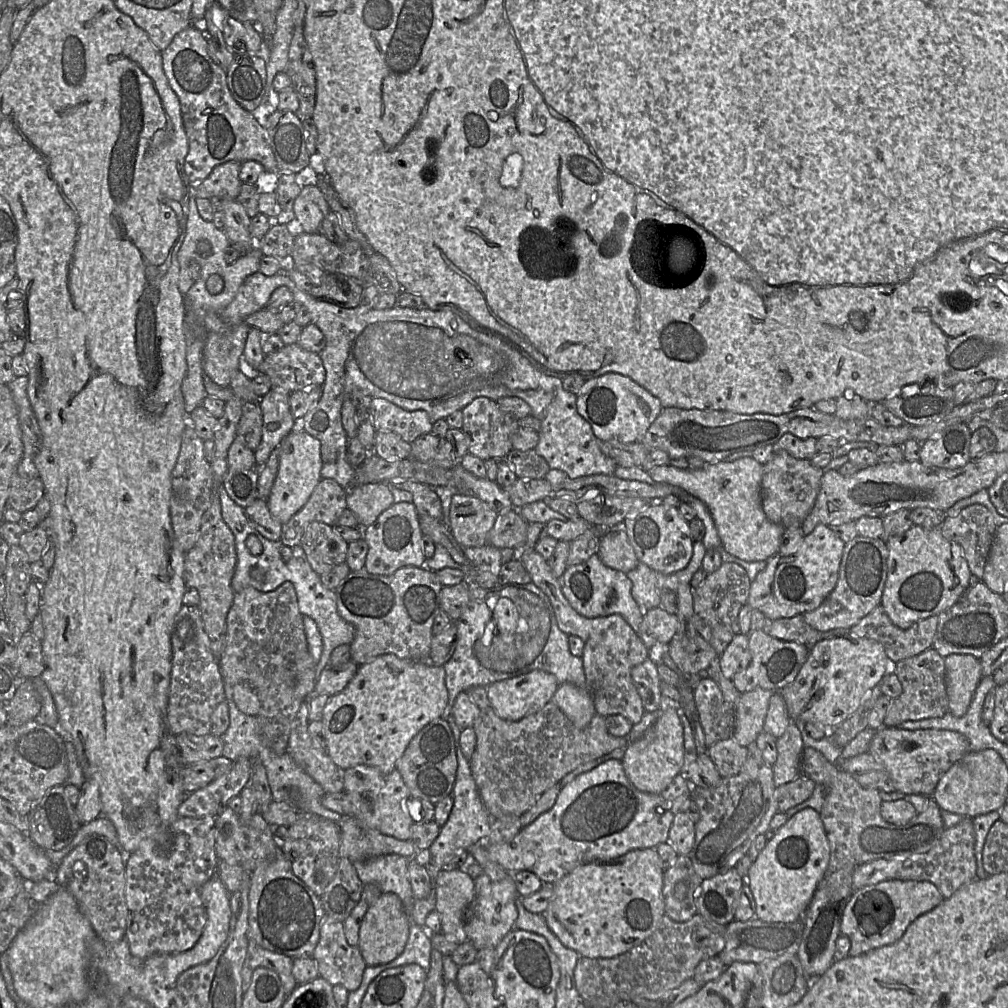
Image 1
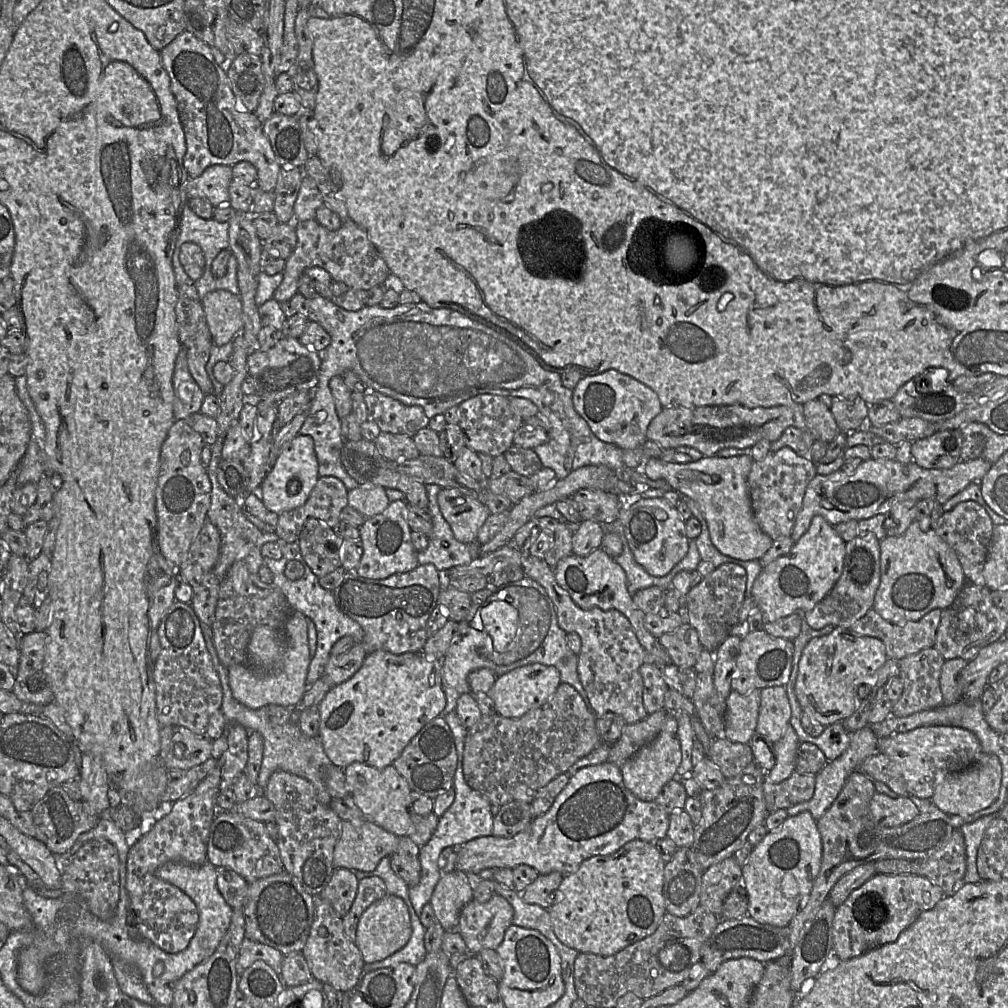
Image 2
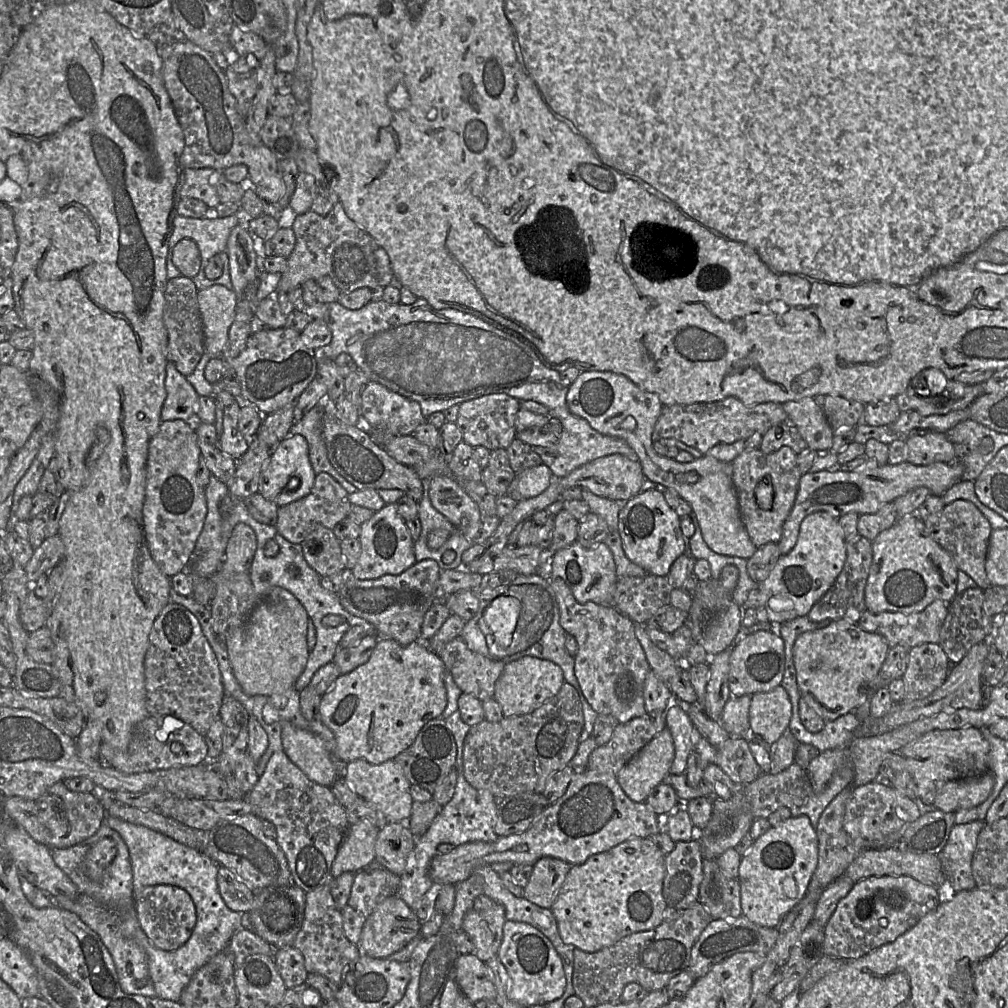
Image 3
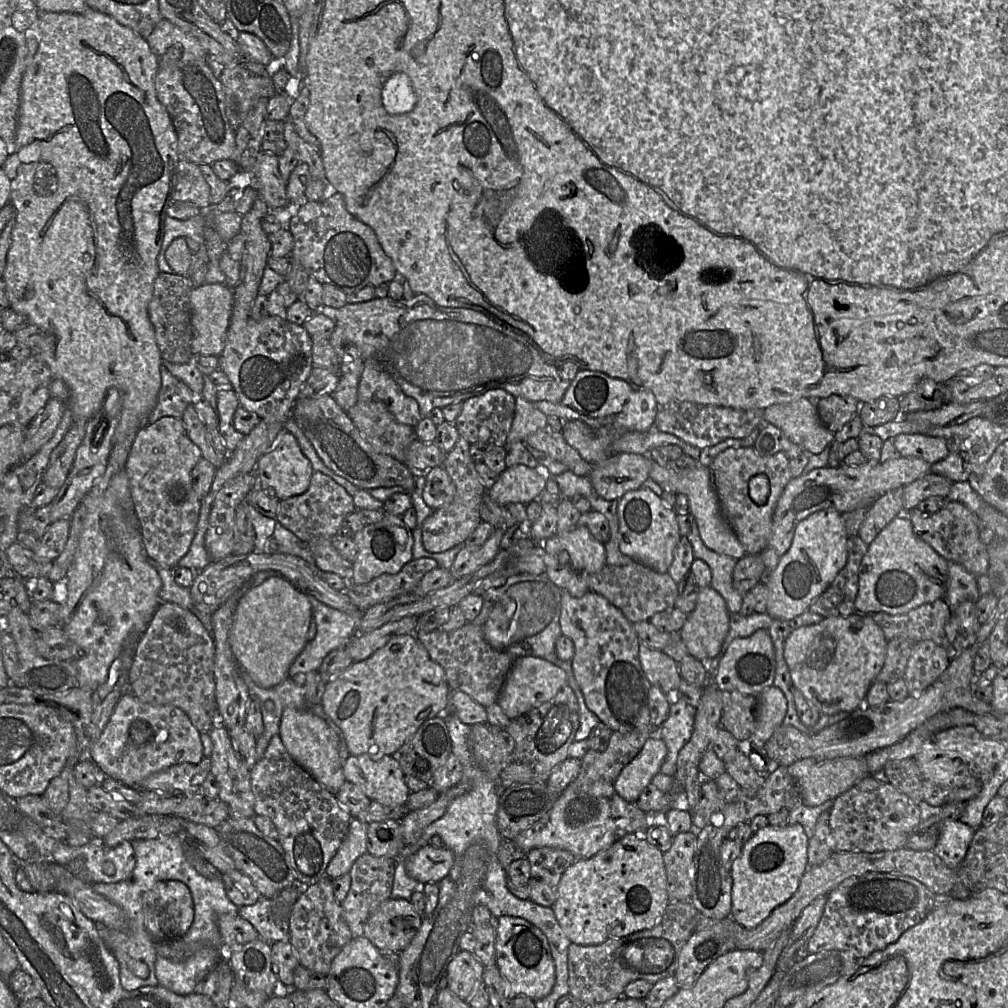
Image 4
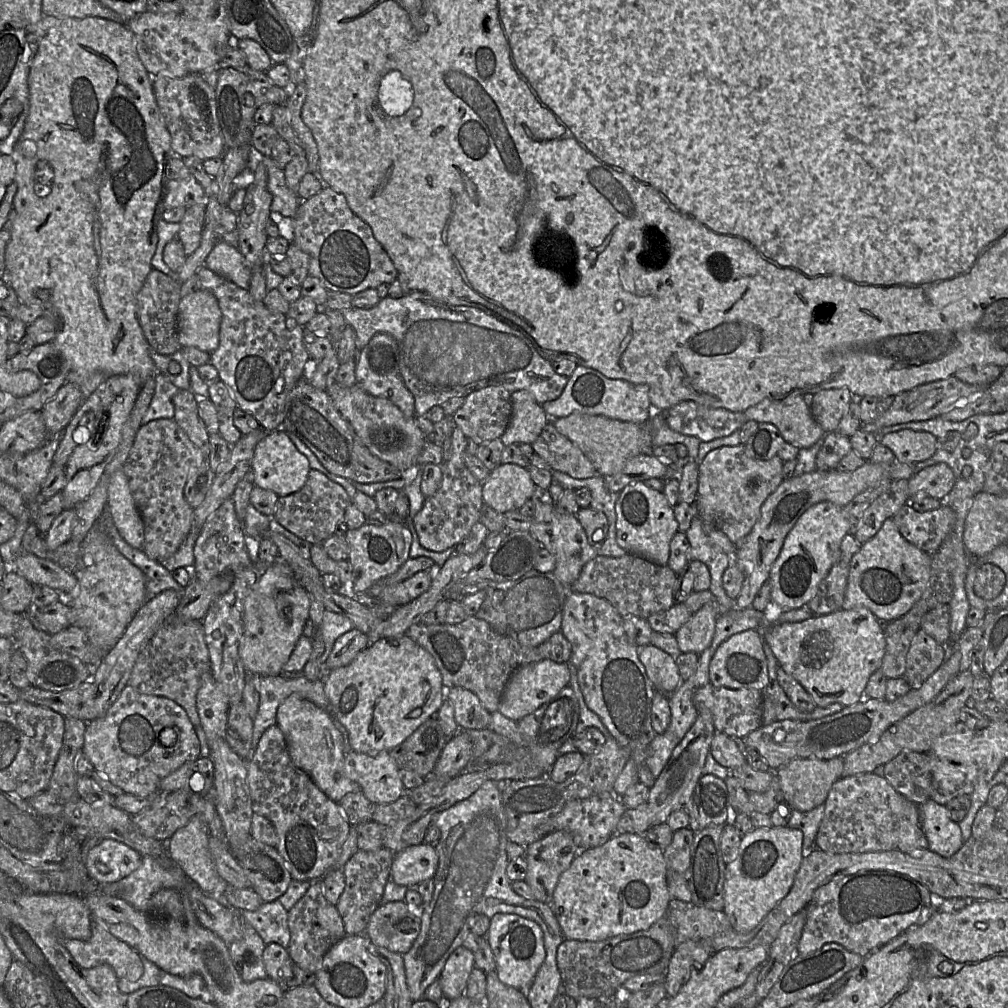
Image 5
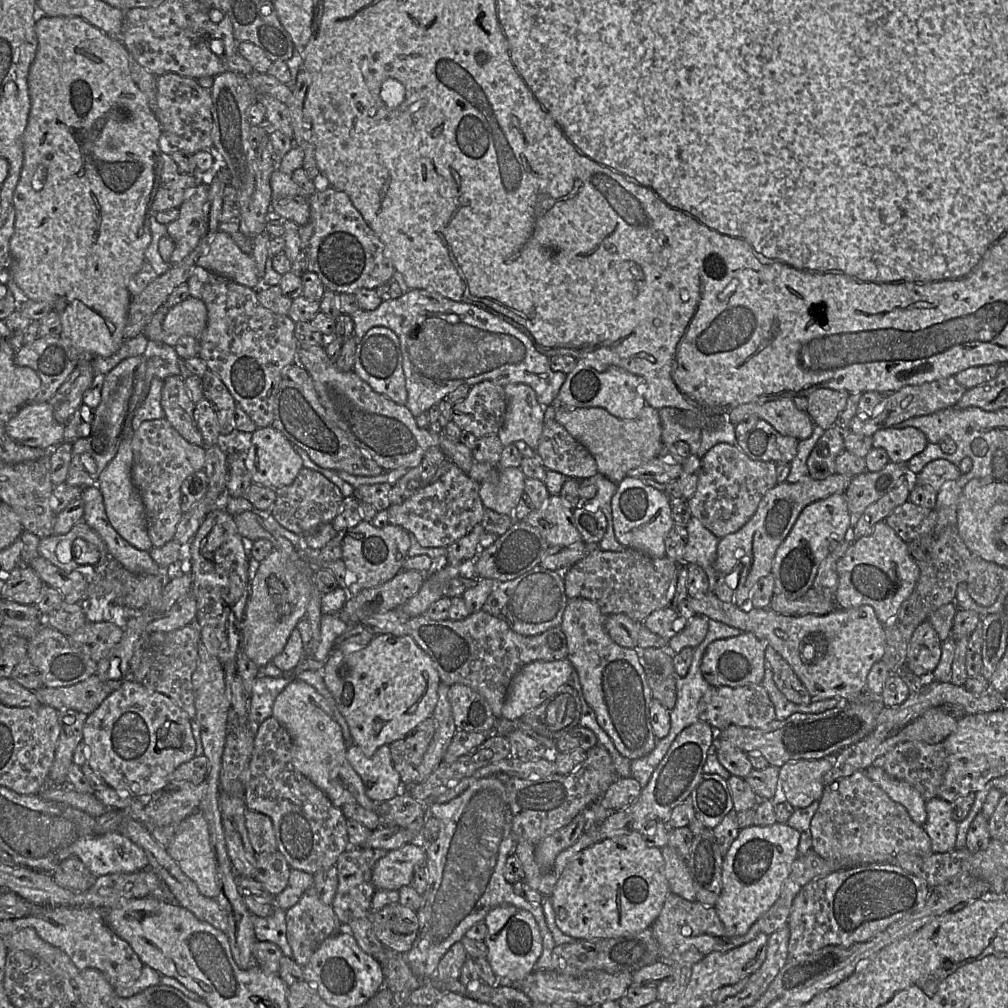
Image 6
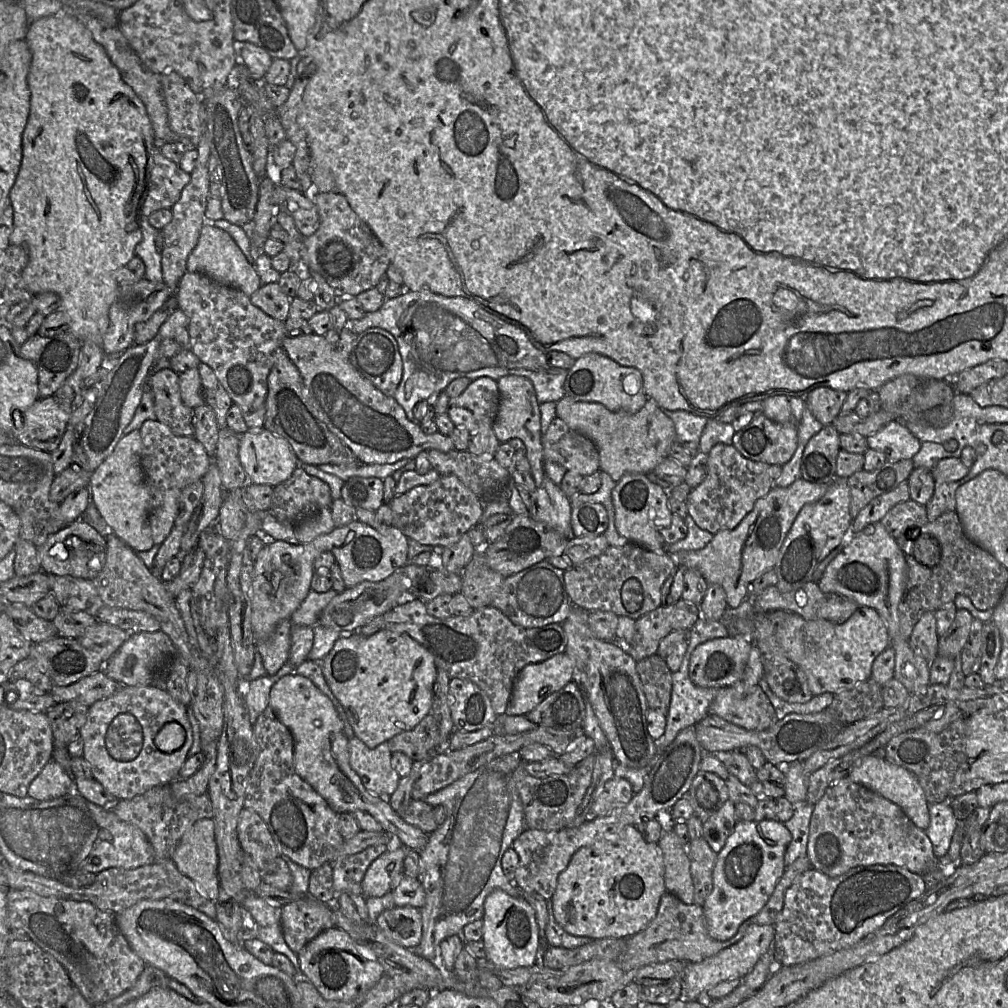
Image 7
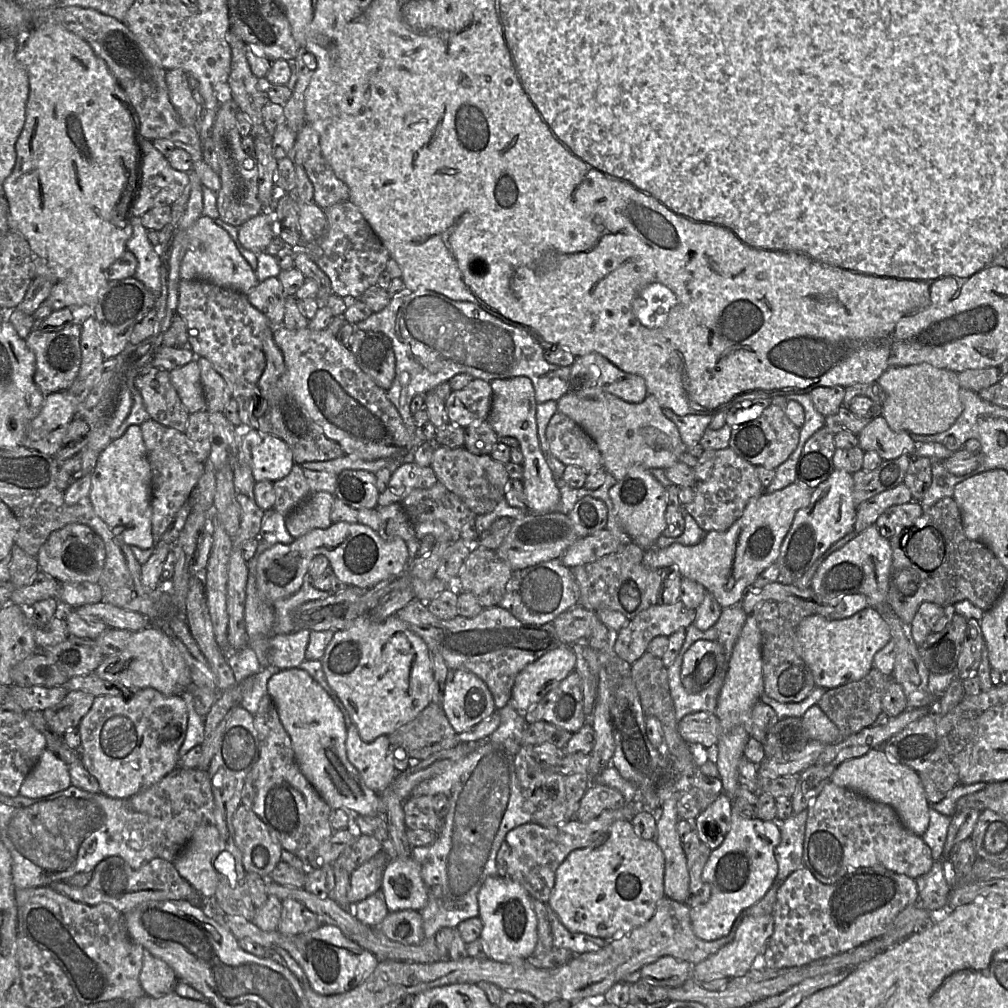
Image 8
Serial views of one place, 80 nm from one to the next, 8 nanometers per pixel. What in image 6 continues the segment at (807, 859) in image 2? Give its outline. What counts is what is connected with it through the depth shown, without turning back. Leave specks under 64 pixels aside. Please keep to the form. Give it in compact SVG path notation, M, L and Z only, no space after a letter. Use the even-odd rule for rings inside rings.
M787 824L750 826L739 831L723 859L722 888L714 906L729 937L745 935L779 897L792 863L798 857L800 833Z

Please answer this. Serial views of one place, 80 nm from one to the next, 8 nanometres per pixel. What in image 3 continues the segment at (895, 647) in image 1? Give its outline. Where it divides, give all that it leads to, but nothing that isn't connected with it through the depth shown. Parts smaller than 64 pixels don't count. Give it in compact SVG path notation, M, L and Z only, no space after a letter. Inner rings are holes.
M934 600L924 610L910 614L898 612L872 613L864 611L857 625L866 632L881 635L889 647L901 645L910 649L923 643L939 644L940 630L947 613L948 603L942 600Z

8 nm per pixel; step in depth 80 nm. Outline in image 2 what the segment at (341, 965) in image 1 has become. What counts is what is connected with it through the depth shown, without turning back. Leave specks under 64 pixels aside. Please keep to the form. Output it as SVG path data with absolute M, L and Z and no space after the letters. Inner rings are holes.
M320 895L315 896L315 919L302 954L313 978L323 984L329 983L347 992L360 983L360 974L365 965L362 954L357 945L345 935L343 917L339 916L332 905Z

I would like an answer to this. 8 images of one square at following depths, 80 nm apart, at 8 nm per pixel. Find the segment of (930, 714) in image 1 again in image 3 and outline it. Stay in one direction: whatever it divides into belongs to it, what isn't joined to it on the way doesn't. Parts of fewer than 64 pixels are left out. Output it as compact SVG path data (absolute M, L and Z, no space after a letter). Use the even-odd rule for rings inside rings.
M923 643L910 648L907 668L901 677L905 684L901 702L928 697L944 683L951 666L938 643Z

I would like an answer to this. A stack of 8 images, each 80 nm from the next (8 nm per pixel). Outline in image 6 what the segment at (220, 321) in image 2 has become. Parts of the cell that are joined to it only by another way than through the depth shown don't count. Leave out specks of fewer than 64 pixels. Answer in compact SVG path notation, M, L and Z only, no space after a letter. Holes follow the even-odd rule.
M189 297L166 314L162 342L174 346L183 336L199 340L207 325L207 308L199 299Z

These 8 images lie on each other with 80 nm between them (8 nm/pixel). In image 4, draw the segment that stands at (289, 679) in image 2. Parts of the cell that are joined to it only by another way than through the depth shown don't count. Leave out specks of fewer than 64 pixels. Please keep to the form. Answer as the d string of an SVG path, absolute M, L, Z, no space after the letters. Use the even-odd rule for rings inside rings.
M271 576L262 584L249 588L240 599L228 634L228 641L239 667L261 688L271 688L289 677L289 668L304 649L307 633L312 620L308 596L296 589L281 576Z

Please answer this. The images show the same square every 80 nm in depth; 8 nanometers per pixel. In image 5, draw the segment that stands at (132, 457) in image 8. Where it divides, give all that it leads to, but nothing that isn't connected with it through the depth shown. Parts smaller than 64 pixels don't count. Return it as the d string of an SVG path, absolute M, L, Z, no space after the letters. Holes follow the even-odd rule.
M123 469L111 475L107 495L107 514L119 534L131 547L143 549L144 523Z

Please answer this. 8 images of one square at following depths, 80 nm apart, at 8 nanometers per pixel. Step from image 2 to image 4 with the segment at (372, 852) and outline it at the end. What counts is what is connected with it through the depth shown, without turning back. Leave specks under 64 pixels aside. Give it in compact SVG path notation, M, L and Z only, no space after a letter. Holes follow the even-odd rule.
M352 818L344 841L328 864L326 870L327 877L336 879L344 874L349 874L354 862L368 852L368 824L357 818Z

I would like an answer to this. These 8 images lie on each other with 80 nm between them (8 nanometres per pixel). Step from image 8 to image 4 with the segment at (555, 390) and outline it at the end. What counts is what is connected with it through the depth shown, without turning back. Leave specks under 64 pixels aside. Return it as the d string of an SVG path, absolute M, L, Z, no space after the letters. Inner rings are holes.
M415 294L408 300L393 300L388 296L374 298L367 302L346 304L337 309L323 305L315 312L330 317L336 326L341 327L345 347L355 346L363 361L373 360L407 396L414 398L422 418L434 408L442 409L453 403L462 403L470 397L494 389L505 390L514 397L523 397L531 403L559 403L571 383L560 377L557 368L520 331L502 327L471 309L439 306L425 294Z

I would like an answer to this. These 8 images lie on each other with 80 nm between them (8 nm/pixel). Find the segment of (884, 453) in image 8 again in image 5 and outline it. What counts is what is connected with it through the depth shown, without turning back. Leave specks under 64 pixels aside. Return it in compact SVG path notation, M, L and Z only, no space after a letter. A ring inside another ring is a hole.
M902 429L879 436L878 443L889 448L895 460L903 464L916 464L930 458L938 449L937 438L927 431Z

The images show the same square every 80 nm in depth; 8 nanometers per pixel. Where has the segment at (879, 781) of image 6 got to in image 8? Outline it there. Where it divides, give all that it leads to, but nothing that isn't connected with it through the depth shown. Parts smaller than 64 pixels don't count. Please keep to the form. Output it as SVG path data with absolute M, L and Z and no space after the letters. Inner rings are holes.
M872 749L861 757L842 762L833 772L831 783L890 805L904 827L918 836L922 836L928 828L930 803L918 774L910 767L889 758L882 749Z

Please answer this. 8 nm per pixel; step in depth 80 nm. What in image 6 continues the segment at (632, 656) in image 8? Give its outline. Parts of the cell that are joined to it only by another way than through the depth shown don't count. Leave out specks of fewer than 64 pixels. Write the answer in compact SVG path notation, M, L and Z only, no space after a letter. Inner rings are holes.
M683 600L677 605L654 611L642 625L652 633L670 640L682 631L695 615L688 600Z

